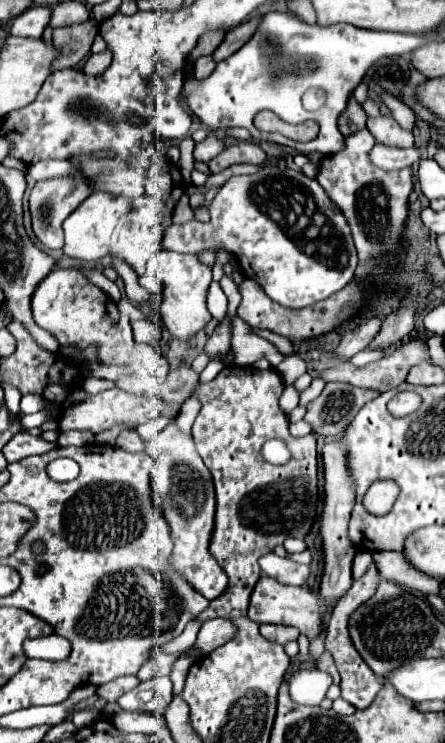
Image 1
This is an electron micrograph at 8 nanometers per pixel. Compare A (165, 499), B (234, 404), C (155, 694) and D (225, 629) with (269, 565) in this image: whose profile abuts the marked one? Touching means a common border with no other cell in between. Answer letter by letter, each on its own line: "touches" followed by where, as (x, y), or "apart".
A: apart
B: touches (259, 563)
C: apart
D: apart

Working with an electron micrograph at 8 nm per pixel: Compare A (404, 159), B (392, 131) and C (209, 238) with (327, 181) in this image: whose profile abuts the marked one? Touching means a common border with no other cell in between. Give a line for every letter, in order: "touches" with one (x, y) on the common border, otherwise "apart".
A: touches (382, 168)
B: touches (371, 134)
C: touches (342, 213)

